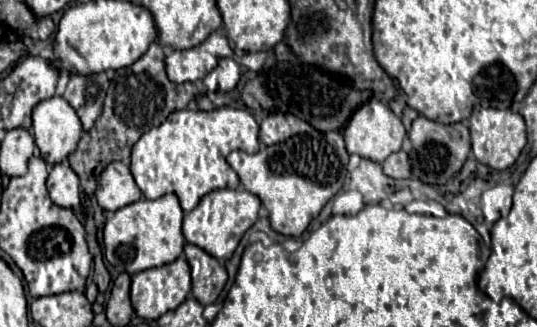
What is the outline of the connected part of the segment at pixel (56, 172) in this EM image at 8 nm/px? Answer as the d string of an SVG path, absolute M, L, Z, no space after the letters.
M68 162L54 164L48 180L46 180L50 198L54 204L64 208L76 208L80 204L80 188L78 188L78 176L70 168Z

